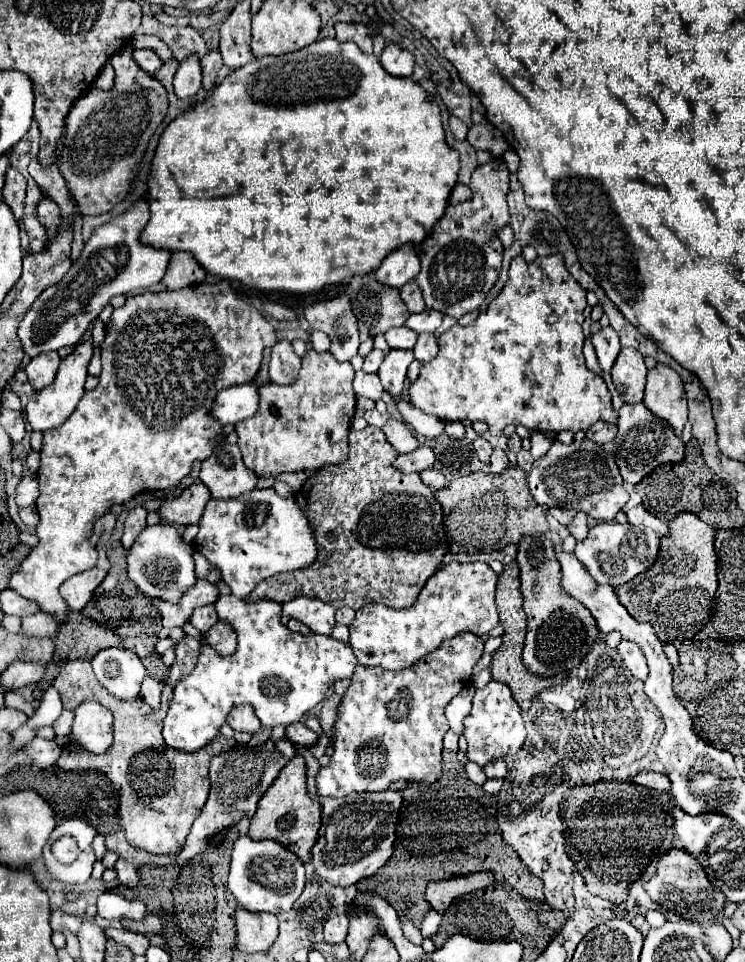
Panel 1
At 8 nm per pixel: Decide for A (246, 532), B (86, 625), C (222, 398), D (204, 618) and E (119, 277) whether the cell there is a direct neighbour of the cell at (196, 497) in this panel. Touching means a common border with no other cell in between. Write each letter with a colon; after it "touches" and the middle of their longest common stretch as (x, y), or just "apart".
A: touches (204, 510)
B: apart
C: apart
D: apart
E: apart

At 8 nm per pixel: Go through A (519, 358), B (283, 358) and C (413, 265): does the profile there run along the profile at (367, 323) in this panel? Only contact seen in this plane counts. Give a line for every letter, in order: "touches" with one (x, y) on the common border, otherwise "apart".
A: apart
B: apart
C: touches (383, 283)

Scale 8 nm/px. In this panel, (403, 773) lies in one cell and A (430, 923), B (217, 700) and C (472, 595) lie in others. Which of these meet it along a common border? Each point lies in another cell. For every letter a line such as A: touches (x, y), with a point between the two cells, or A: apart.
A: apart
B: touches (354, 671)
C: touches (422, 656)

